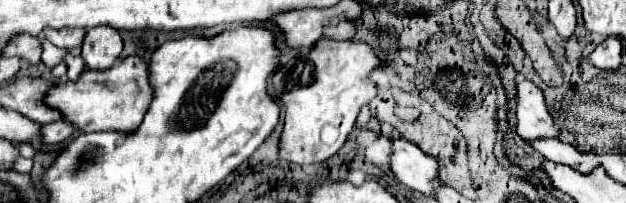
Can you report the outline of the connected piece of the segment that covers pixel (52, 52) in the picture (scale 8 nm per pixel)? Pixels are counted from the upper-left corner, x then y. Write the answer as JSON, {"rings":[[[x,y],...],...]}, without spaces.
{"rings":[[[39,36],[39,40],[43,42],[43,58],[41,58],[41,60],[43,60],[43,64],[47,64],[49,68],[61,64],[61,62],[65,60],[65,56],[69,54],[67,48],[57,48],[55,44],[47,42],[43,36]]]}

